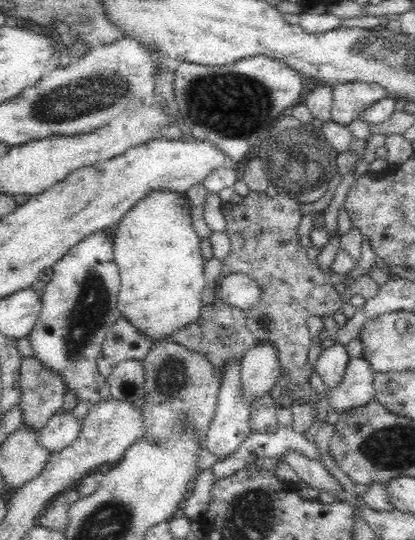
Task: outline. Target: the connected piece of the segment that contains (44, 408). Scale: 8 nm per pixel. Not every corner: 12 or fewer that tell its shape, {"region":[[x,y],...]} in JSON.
{"region":[[35,357],[20,365],[21,407],[41,429],[67,395],[60,373]]}

